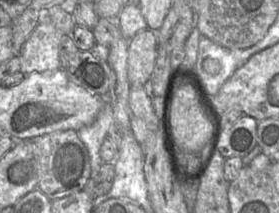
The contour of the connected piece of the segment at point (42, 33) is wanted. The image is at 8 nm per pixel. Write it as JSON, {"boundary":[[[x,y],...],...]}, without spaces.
{"boundary":[[[41,21],[18,55],[21,72],[30,74],[60,69],[59,48],[62,36],[50,21]]]}

